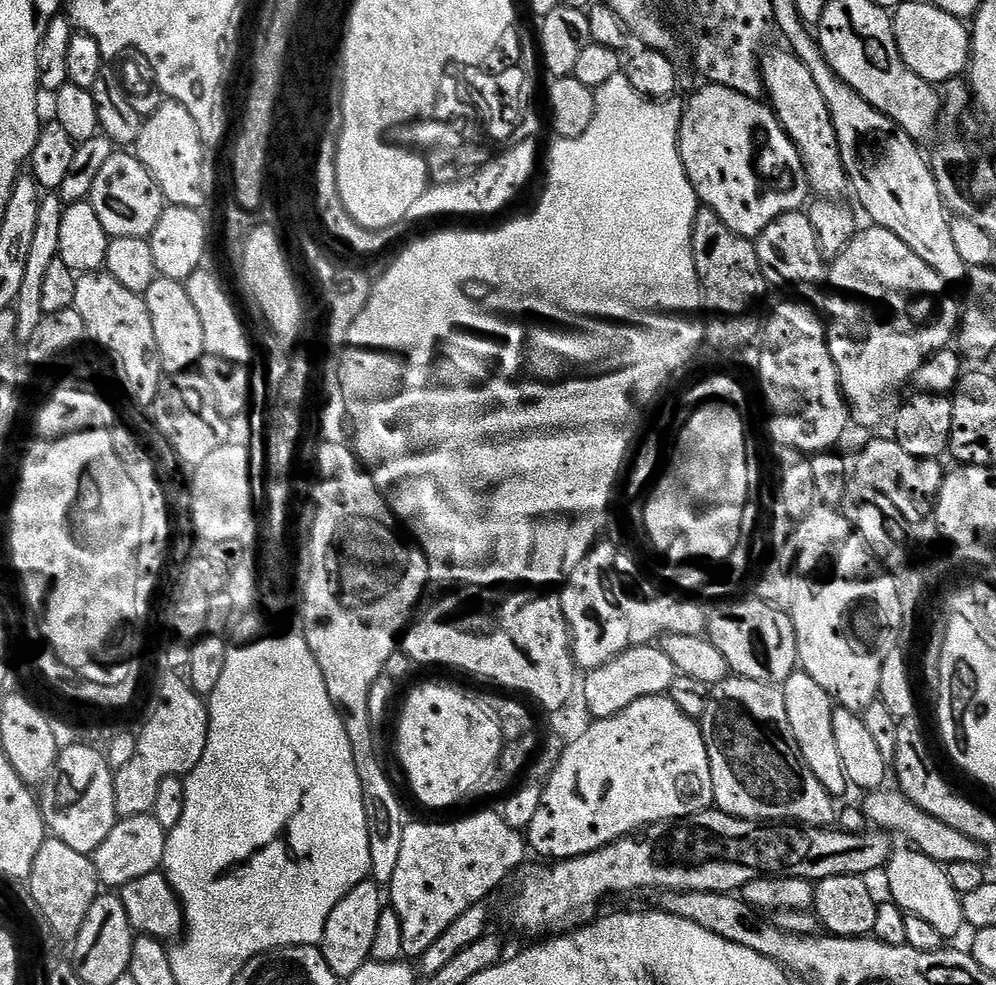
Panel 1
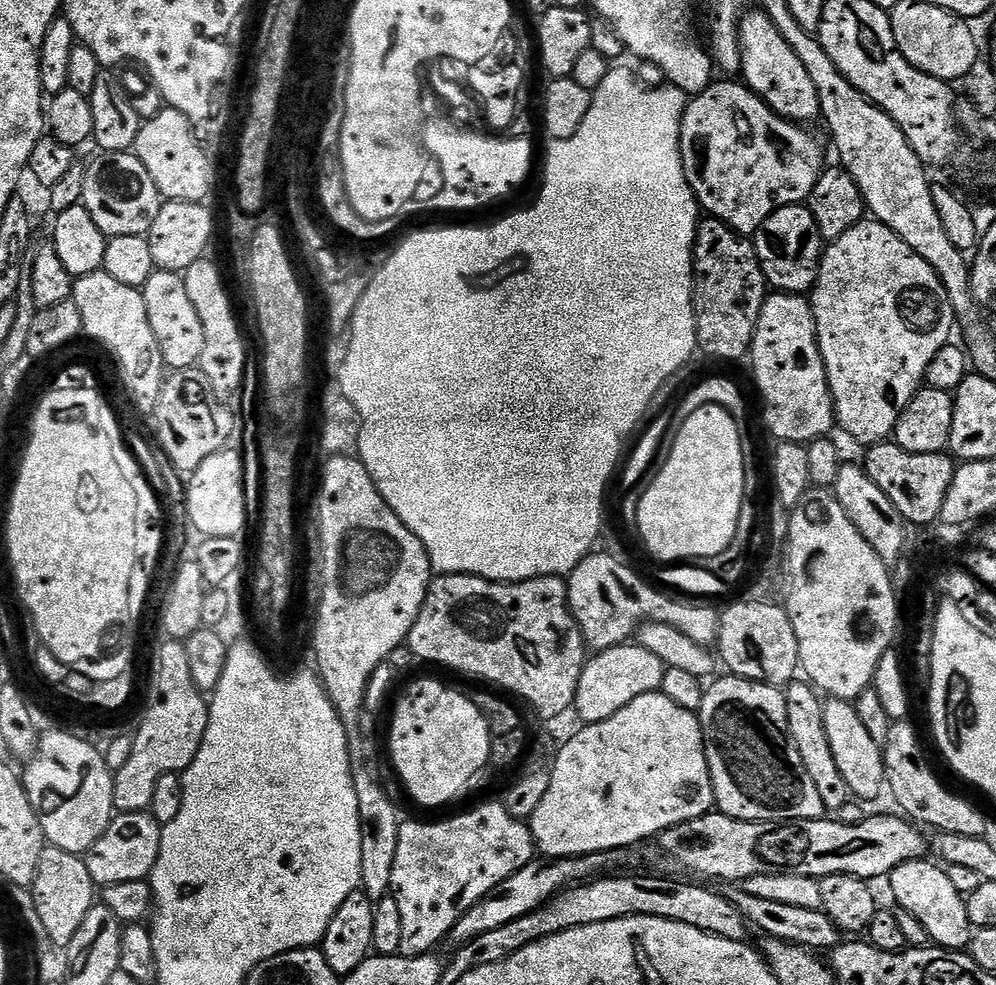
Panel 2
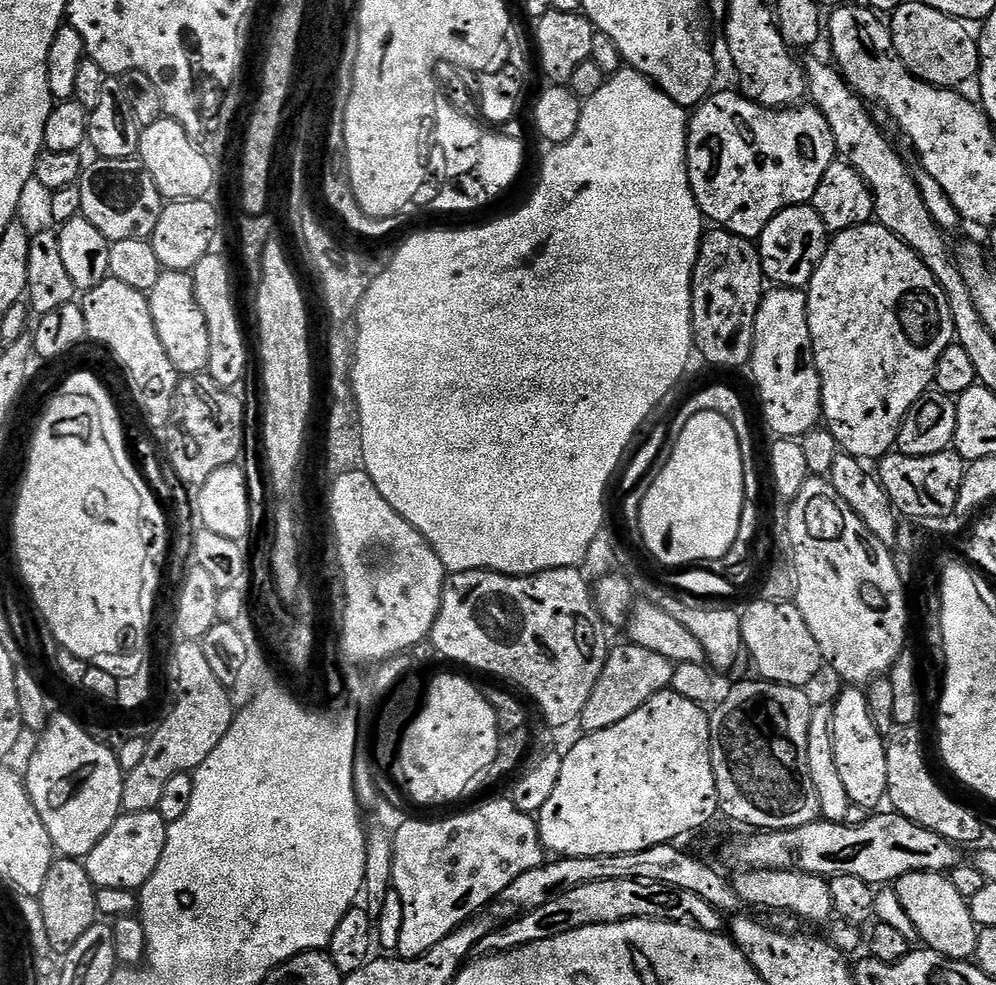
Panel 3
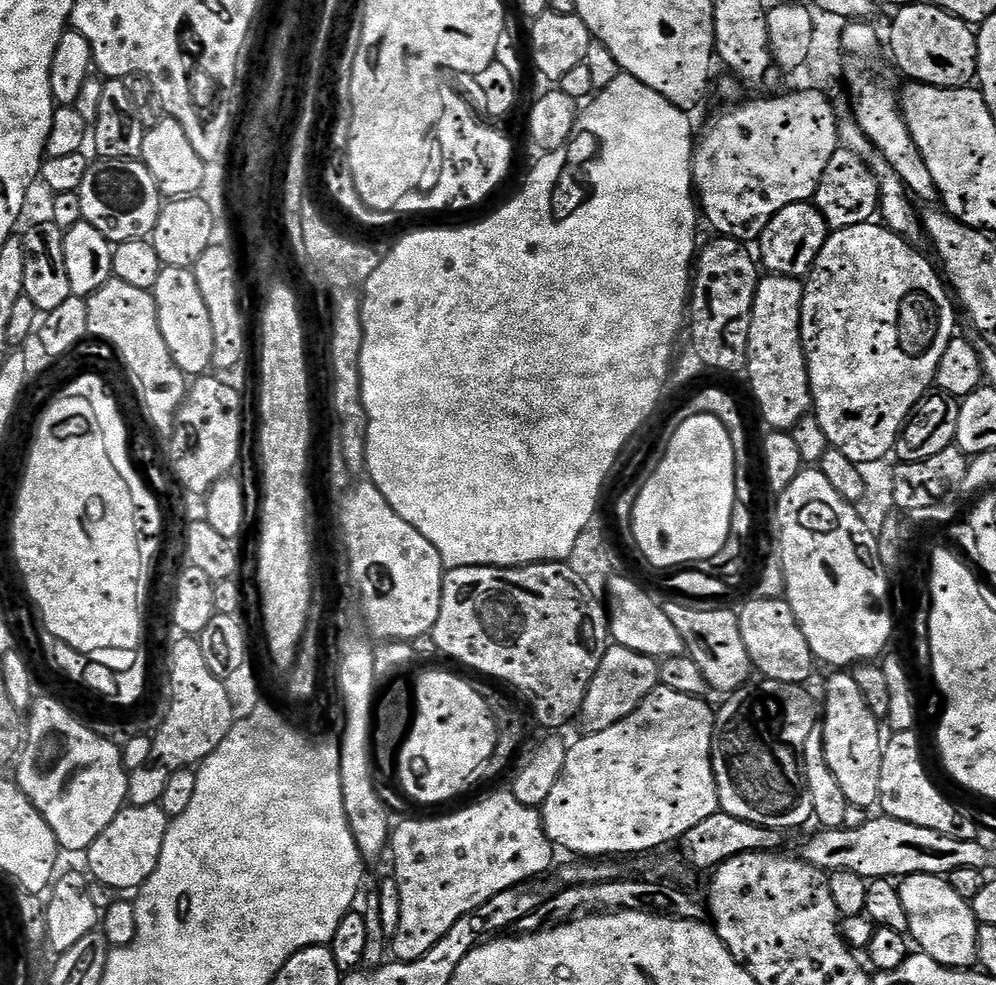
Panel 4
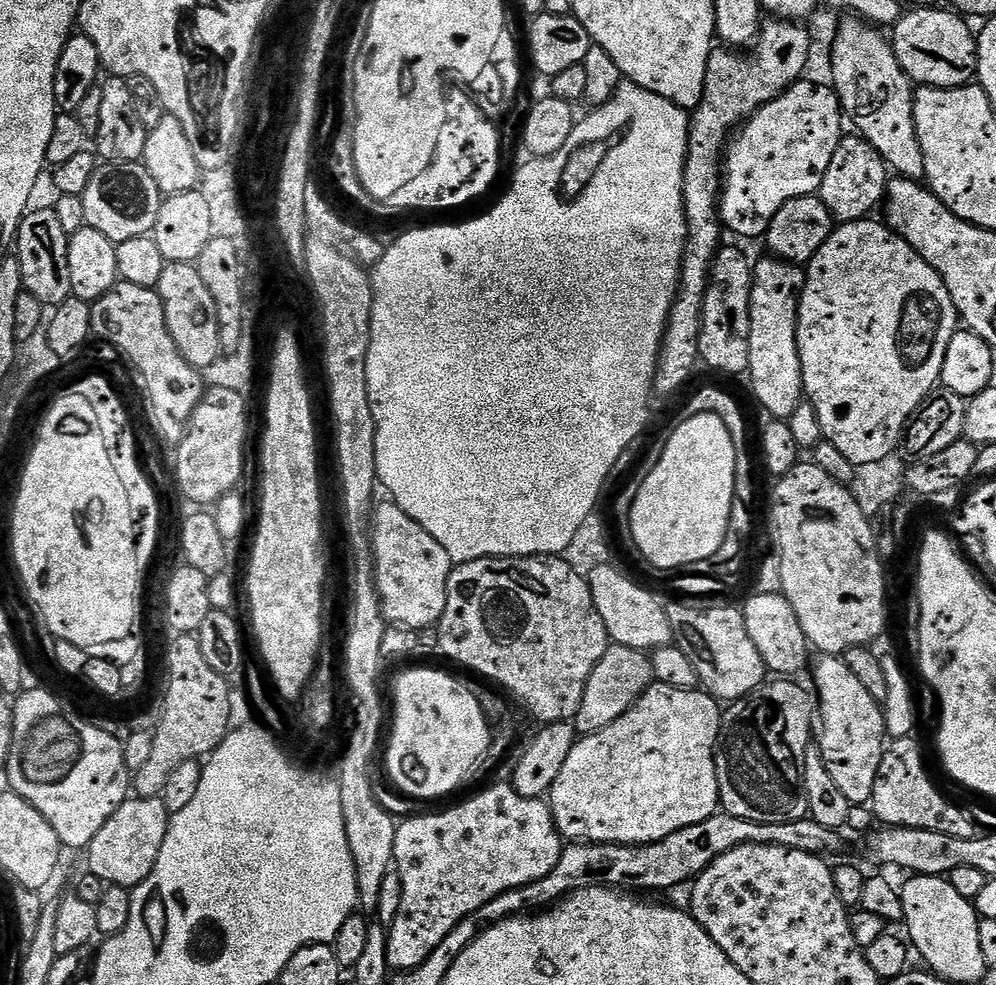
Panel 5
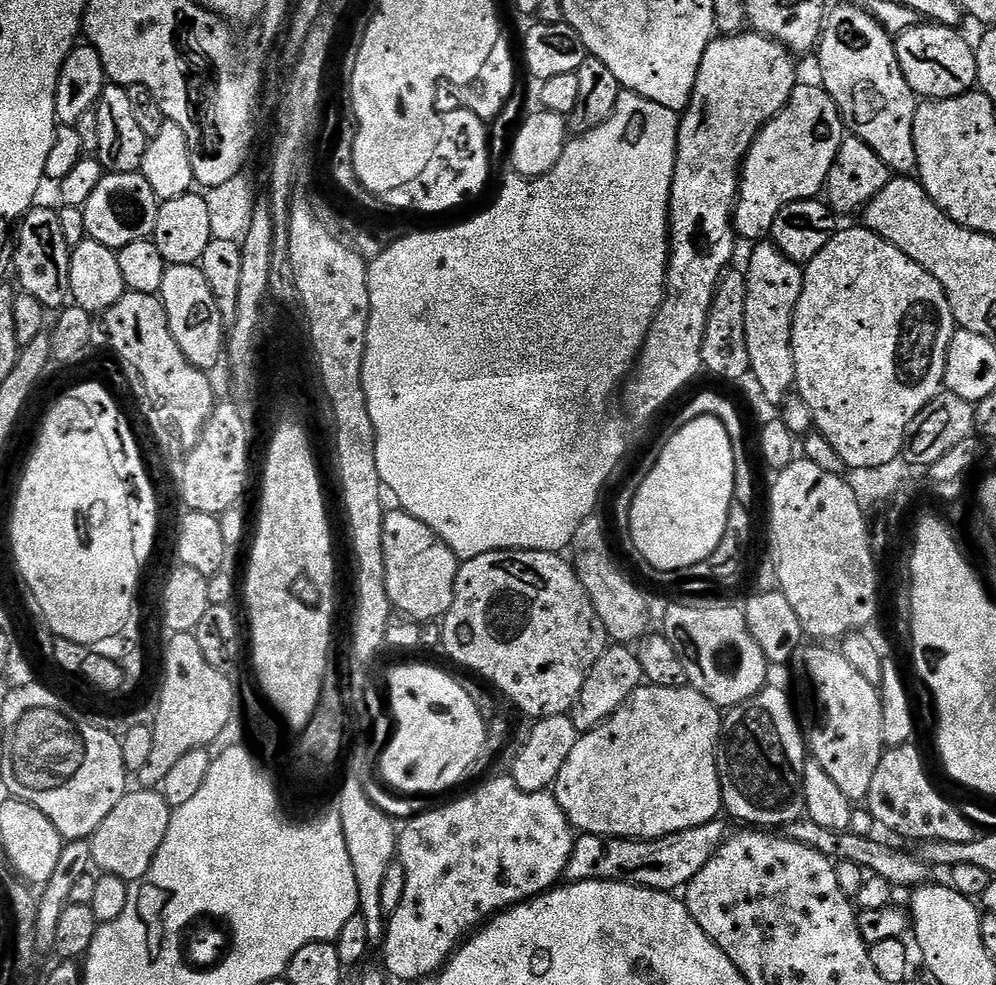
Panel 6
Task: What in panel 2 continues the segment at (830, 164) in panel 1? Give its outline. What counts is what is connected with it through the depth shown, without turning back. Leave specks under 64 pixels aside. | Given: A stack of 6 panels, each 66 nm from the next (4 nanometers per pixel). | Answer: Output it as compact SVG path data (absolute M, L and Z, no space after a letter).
M749 10L740 19L740 53L743 83L767 108L801 126L807 125L807 120L821 119L818 86L814 86L810 70L802 66L802 58L794 54L790 42L782 38L778 26L763 10Z

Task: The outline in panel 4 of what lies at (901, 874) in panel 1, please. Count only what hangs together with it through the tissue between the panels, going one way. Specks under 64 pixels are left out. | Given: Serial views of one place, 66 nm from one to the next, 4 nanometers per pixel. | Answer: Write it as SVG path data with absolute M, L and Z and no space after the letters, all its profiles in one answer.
M914 874L899 881L902 910L906 910L907 935L925 956L947 968L971 969L977 963L976 947L980 924L969 901L962 899L943 876Z

